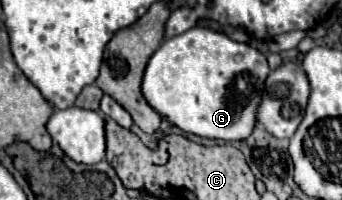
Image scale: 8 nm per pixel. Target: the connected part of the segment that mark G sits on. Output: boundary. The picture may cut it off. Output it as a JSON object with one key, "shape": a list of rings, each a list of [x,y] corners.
{"shape":[[[192,27],[186,33],[164,39],[160,47],[152,53],[142,77],[142,97],[156,113],[160,113],[164,119],[168,119],[184,133],[194,133],[206,139],[244,141],[252,135],[258,123],[256,111],[262,101],[264,81],[268,73],[270,67],[266,57],[254,47],[246,43],[236,43],[228,39],[224,33],[212,31],[208,27]]]}

